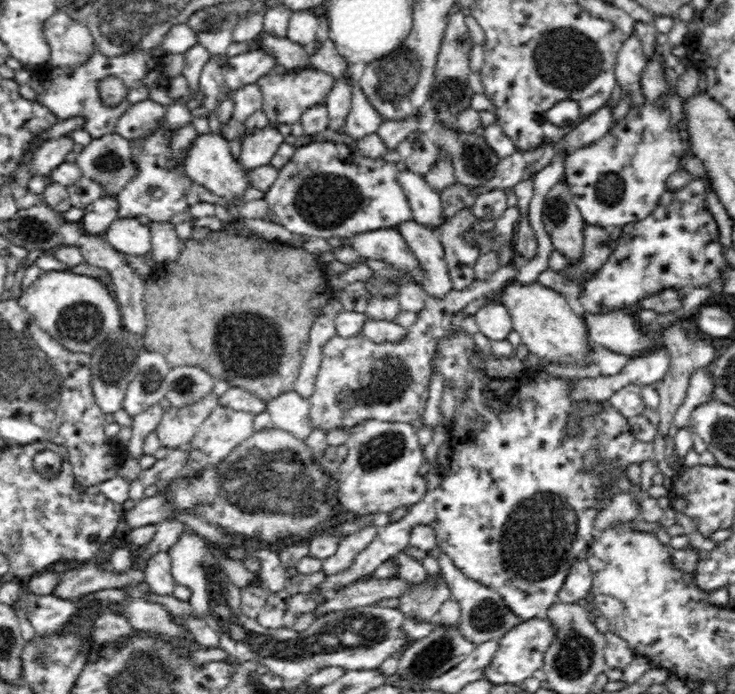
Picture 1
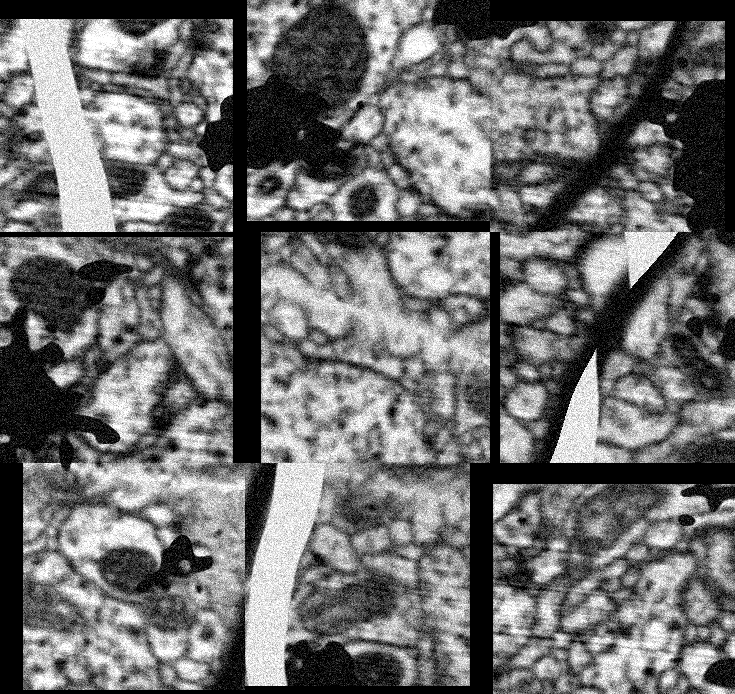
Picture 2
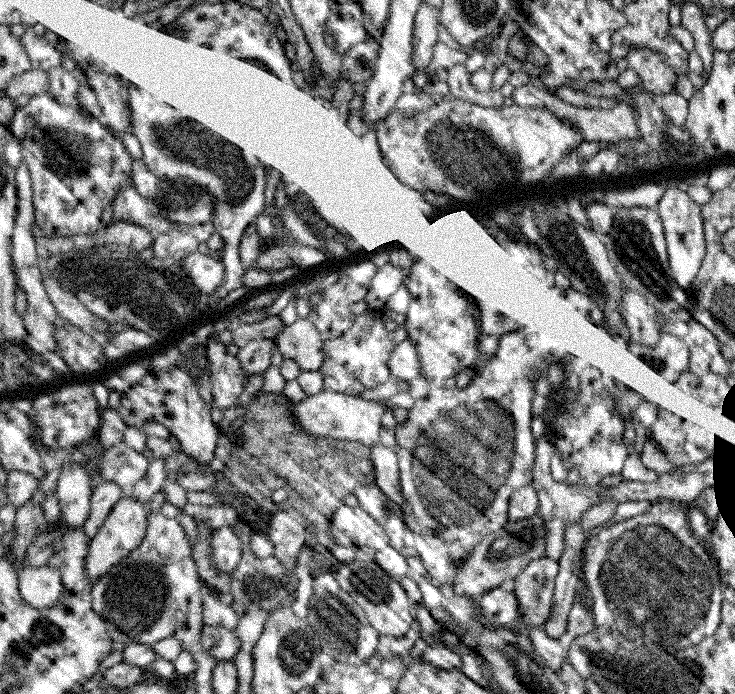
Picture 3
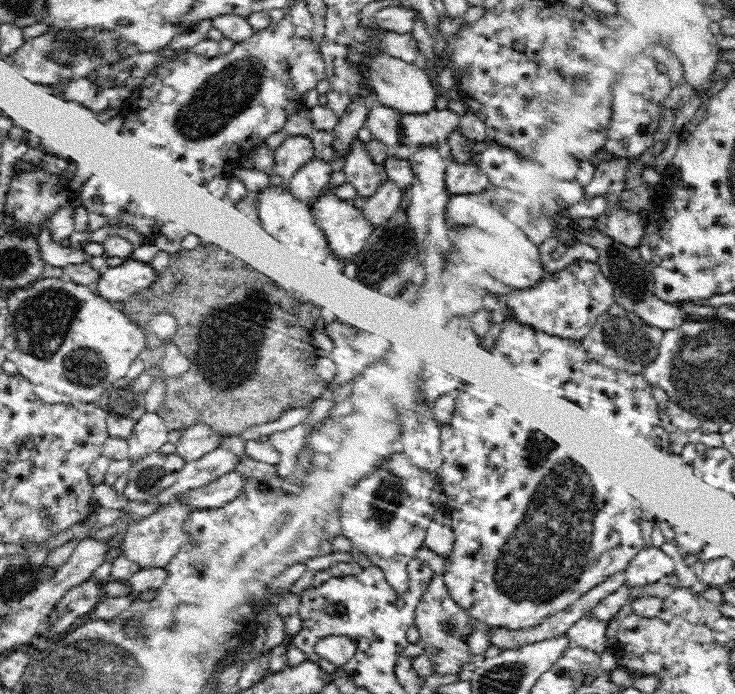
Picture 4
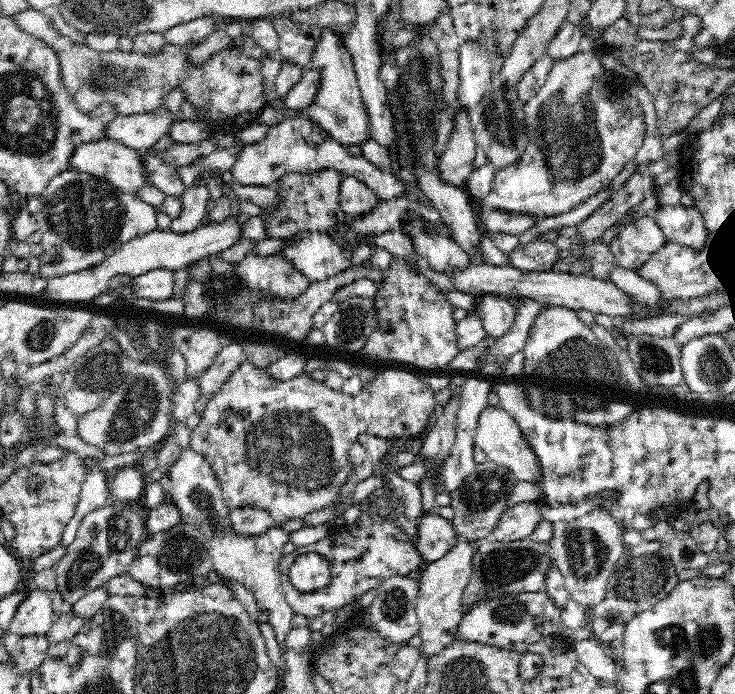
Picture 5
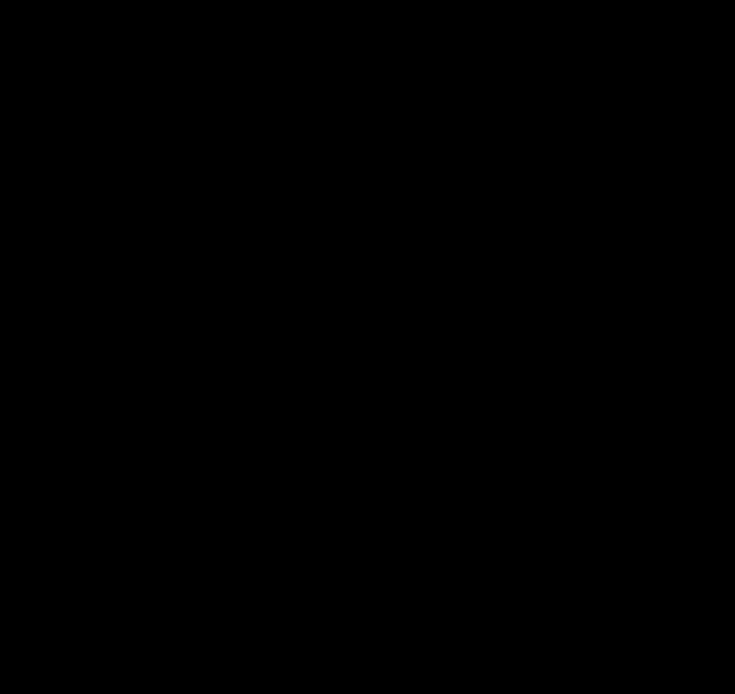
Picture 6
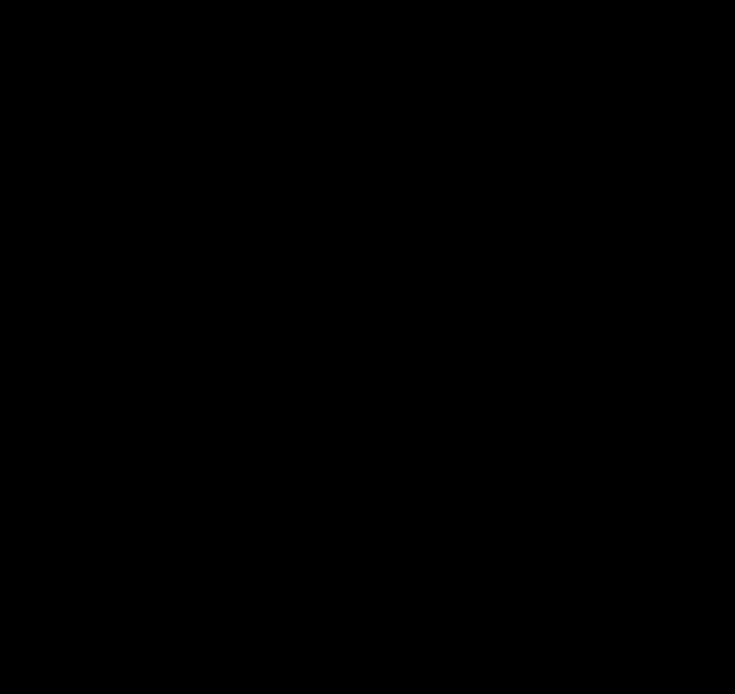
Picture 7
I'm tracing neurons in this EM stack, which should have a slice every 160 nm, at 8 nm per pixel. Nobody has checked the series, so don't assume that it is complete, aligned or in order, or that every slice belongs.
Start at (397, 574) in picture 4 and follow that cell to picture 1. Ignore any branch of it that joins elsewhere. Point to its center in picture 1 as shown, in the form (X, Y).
(381, 473)

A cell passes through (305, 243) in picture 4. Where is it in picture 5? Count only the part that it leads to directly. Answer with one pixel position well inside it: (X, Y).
(126, 170)

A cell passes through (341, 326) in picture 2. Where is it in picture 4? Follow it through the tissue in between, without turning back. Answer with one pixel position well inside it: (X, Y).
(506, 253)

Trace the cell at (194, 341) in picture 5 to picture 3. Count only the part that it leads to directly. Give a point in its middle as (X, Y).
(352, 526)

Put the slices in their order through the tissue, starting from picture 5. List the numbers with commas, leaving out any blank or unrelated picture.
5, 3, 1, 2, 4

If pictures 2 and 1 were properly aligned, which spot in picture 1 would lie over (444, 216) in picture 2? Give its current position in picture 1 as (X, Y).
(655, 690)

